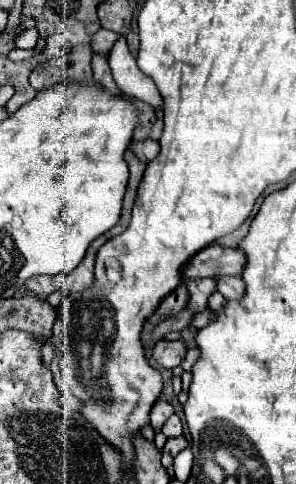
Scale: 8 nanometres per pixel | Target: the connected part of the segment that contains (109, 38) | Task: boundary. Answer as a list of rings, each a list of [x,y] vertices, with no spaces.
[[[98,30],[98,32],[94,34],[94,38],[92,38],[92,48],[94,48],[96,54],[108,56],[110,50],[112,50],[112,46],[114,46],[114,42],[116,42],[118,38],[120,38],[120,36],[114,34],[112,30]]]

